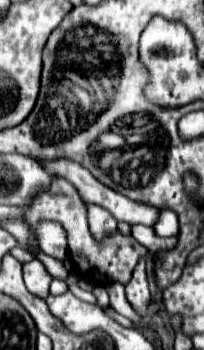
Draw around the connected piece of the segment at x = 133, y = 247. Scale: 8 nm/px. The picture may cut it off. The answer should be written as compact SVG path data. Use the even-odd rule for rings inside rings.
M53 180L50 190L38 194L34 204L30 204L30 208L26 208L26 223L33 234L35 234L34 226L38 220L56 220L64 226L64 230L68 234L70 260L72 260L72 264L76 264L76 272L82 274L84 278L88 278L89 272L90 278L88 280L92 280L92 282L126 284L132 276L134 266L138 264L138 258L148 252L148 250L140 250L140 244L134 238L120 234L120 230L116 230L114 234L110 234L108 238L98 242L90 234L84 202L80 200L76 188L68 181ZM60 192L64 192L64 194L60 194Z

